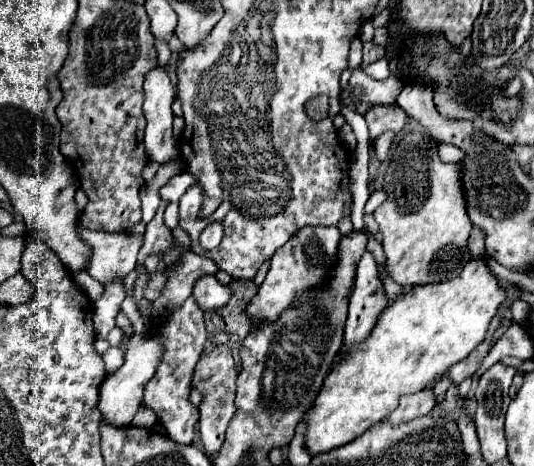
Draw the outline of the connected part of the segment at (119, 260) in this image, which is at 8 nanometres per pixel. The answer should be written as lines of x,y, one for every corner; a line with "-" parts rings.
79,229
79,233
81,233
83,241
95,253
95,255
91,255
91,267
87,271
99,283
103,283
103,285
113,283
115,279
123,279
131,269
135,269
137,253
139,253
139,249
143,245
143,235
127,235
125,231
107,233
107,231
87,231
87,229

